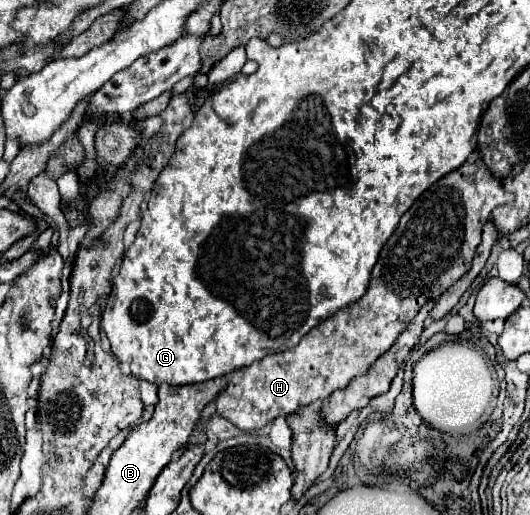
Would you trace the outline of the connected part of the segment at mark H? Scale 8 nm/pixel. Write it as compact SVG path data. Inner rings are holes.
M481 160L465 162L461 168L437 180L437 184L423 192L421 198L401 216L397 230L381 250L383 262L379 256L371 274L371 286L365 292L365 296L349 304L347 308L339 310L329 320L323 320L317 326L321 336L305 336L295 348L265 356L263 360L257 360L231 373L229 384L215 398L215 412L231 420L241 430L259 430L265 424L273 422L277 416L287 416L303 404L327 400L335 390L345 388L351 378L365 374L367 368L393 346L397 336L417 316L425 300L439 298L471 268L471 260L481 242L483 224L491 216L493 208L509 200L511 198L507 198L501 180L493 180L493 176L489 176L489 170L485 168L485 164L481 164Z

